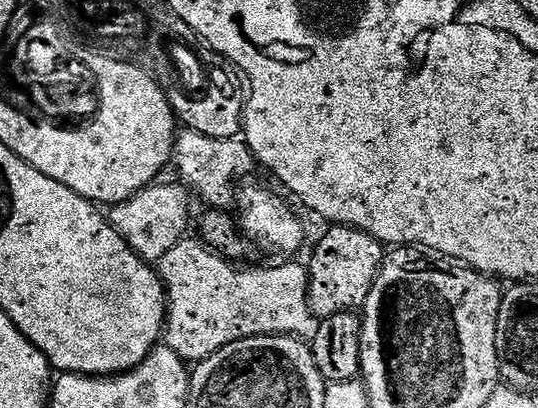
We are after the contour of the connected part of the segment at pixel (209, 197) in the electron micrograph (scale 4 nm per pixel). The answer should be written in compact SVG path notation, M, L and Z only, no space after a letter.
M183 129L178 132L175 141L173 167L179 170L181 175L179 177L194 191L196 196L199 194L205 202L211 203L207 205L219 209L227 205L223 203L236 198L235 182L257 167L257 159L242 138L218 139L209 137L205 133Z

